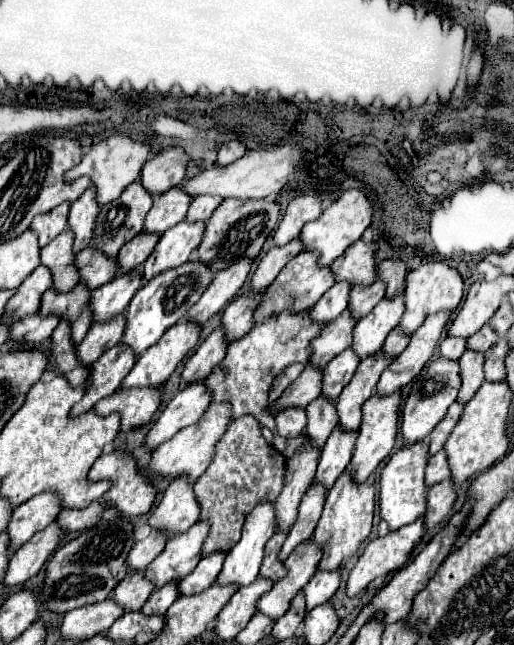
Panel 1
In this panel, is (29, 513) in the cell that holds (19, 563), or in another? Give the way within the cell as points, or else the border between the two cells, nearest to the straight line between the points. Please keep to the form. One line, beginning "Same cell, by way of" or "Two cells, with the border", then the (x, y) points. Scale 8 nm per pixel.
Two cells, with the border (12, 554), (18, 548), (21, 548), (22, 544), (33, 538), (36, 532), (41, 532), (46, 526), (55, 523)

